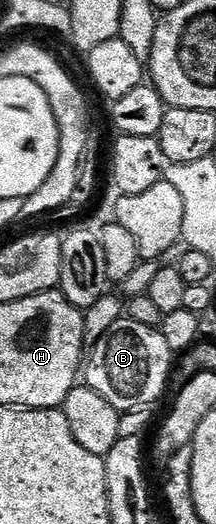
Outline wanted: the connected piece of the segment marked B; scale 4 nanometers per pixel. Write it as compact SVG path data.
M123 316L88 351L83 382L120 412L152 407L153 402L160 400L161 393L166 393L174 361L175 352L167 348L160 329L135 324L135 320Z

